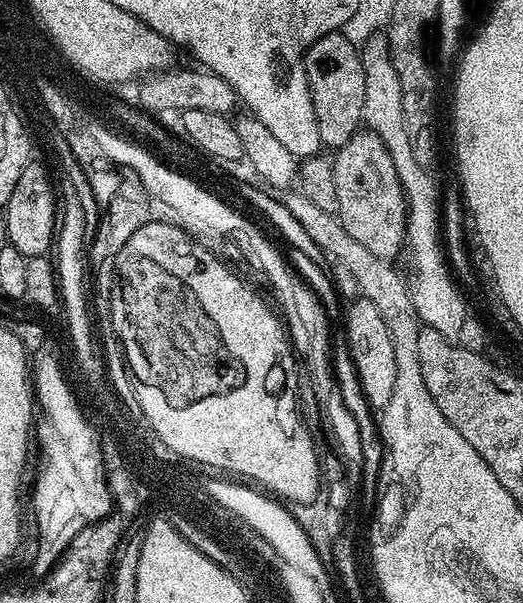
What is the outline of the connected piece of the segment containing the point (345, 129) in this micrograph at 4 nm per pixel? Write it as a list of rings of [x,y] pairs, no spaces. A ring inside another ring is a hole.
[[[342,32],[326,34],[320,40],[312,43],[304,59],[306,63],[306,79],[312,96],[312,108],[316,112],[316,128],[320,128],[320,140],[323,147],[329,148],[331,146],[331,151],[334,152],[337,152],[344,144],[348,144],[348,140],[352,140],[352,136],[359,133],[364,126],[362,120],[364,92],[366,91],[364,64],[356,42],[354,46],[353,40],[345,38],[344,35],[345,33]]]

